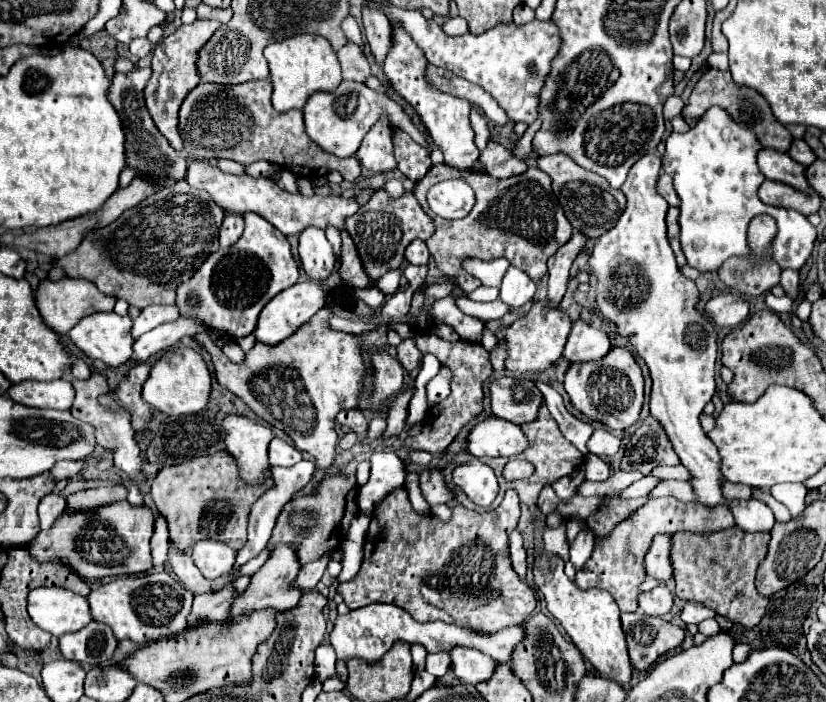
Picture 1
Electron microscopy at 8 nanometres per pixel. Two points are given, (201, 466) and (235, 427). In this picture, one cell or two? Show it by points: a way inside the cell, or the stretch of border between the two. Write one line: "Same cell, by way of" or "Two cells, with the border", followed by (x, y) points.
Two cells, with the border (227, 450), (234, 457), (235, 464), (238, 464), (239, 476), (246, 485), (261, 485), (270, 479)

